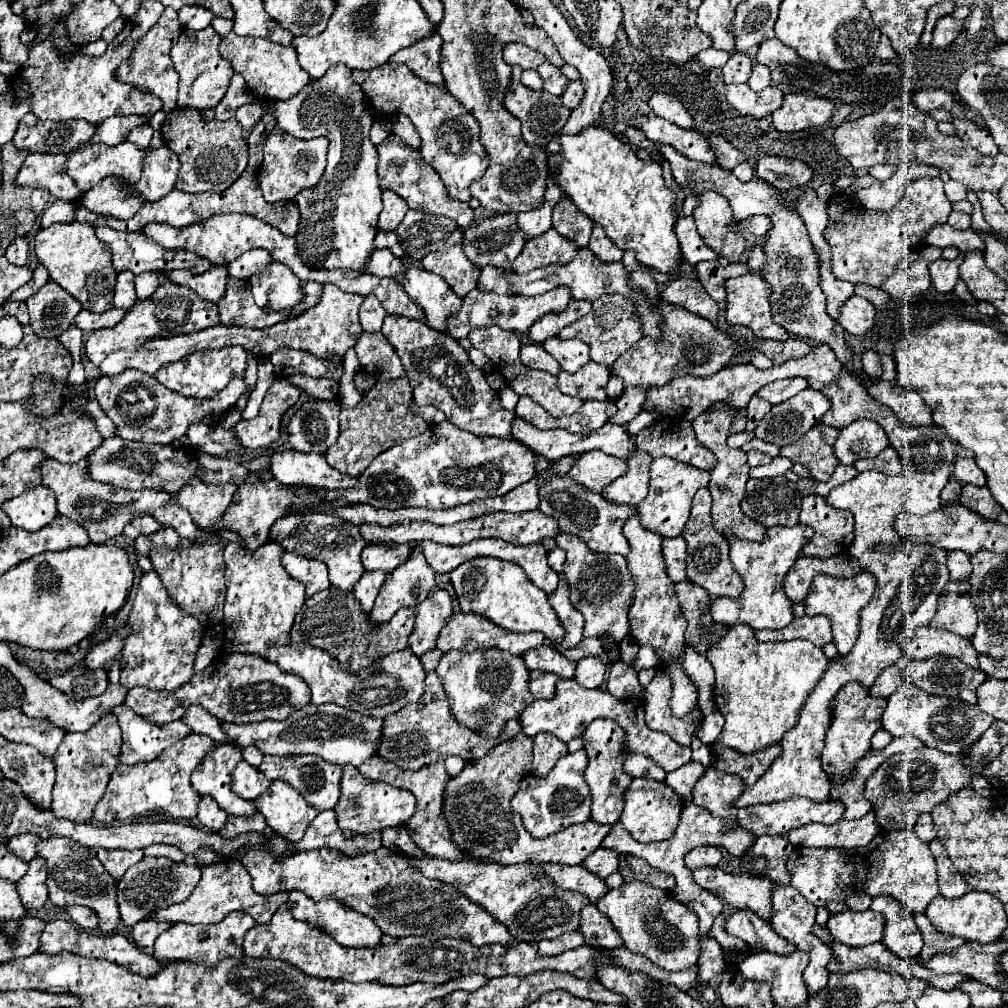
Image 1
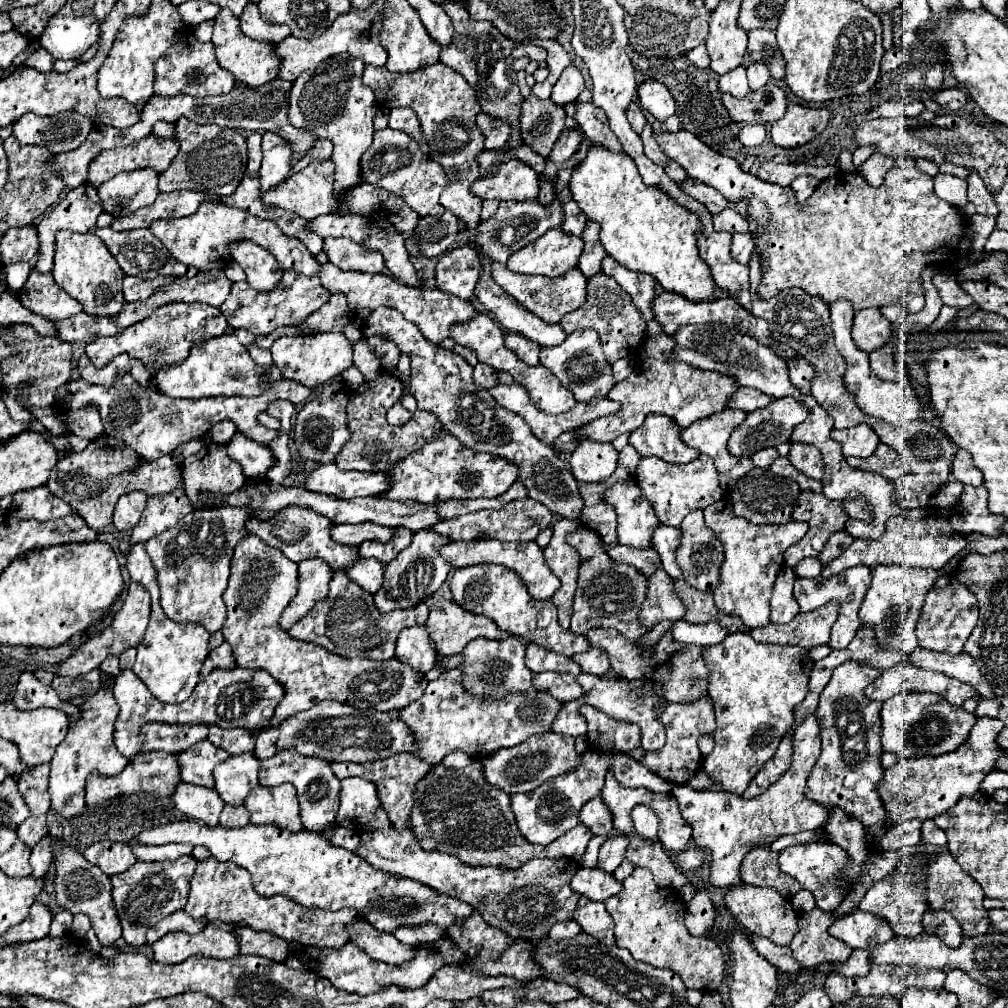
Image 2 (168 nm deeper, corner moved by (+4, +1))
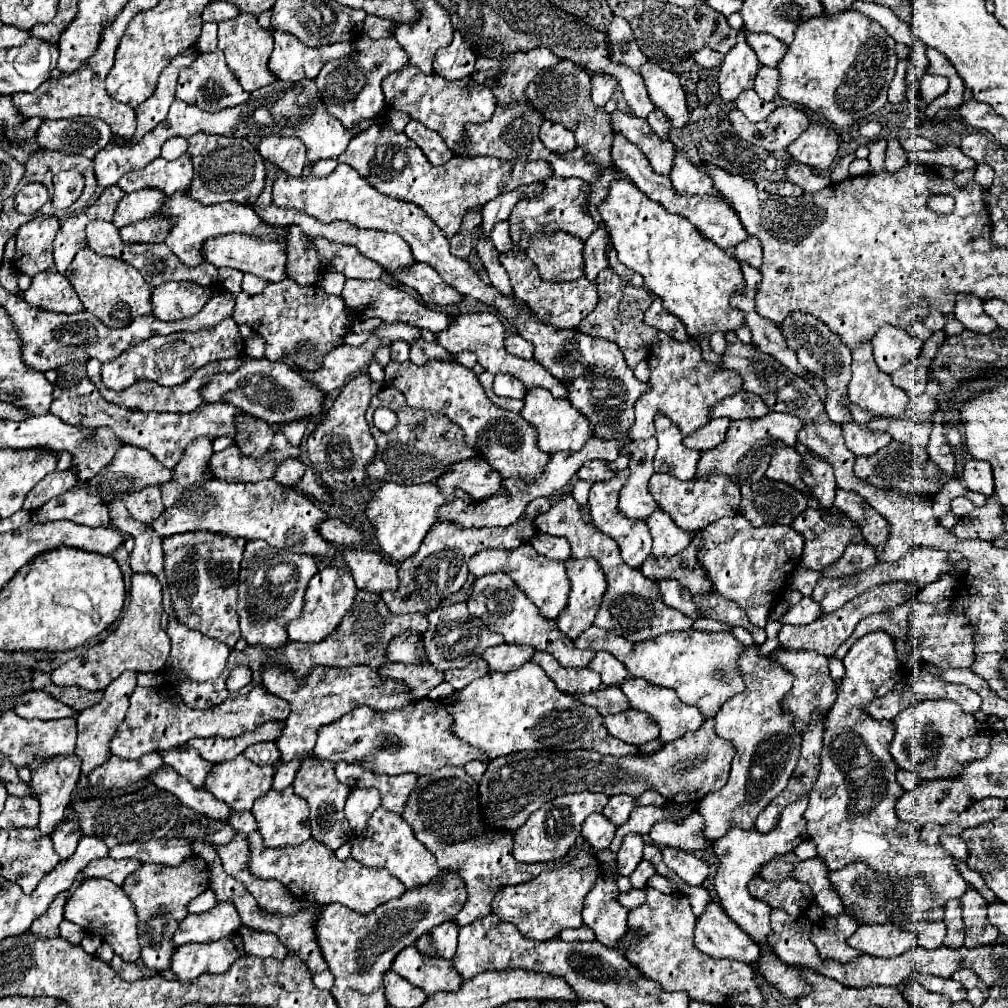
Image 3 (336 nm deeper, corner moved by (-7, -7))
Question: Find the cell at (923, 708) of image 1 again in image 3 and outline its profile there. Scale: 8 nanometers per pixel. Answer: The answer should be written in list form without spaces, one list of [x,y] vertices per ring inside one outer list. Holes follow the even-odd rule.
[[[949,700],[915,702],[897,714],[893,724],[895,736],[889,752],[899,768],[913,770],[919,778],[933,780],[957,776],[963,762],[983,758],[989,752],[989,728]]]

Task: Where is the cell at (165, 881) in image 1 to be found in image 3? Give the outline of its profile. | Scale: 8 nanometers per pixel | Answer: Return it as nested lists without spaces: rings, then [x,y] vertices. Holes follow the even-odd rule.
[[[191,856],[181,866],[155,866],[155,864],[143,864],[139,872],[131,874],[123,882],[123,890],[129,896],[129,900],[135,904],[137,912],[137,932],[139,932],[139,946],[141,946],[141,960],[151,970],[167,970],[171,964],[171,956],[175,952],[171,944],[173,932],[179,928],[181,920],[189,914],[187,906],[189,902],[205,892],[209,886],[209,872],[205,866],[205,860],[199,856]]]

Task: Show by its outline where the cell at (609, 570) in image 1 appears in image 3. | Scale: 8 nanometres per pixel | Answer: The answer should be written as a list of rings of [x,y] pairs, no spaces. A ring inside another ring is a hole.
[[[563,494],[549,512],[537,517],[537,528],[542,534],[553,534],[553,536],[565,536],[571,544],[571,556],[573,558],[595,558],[607,580],[607,590],[601,600],[601,608],[597,610],[597,616],[593,620],[593,626],[605,628],[609,632],[615,632],[631,642],[643,642],[649,638],[657,638],[667,632],[675,630],[689,630],[693,620],[689,616],[683,616],[681,612],[667,608],[659,596],[659,588],[655,582],[647,580],[639,568],[631,568],[623,562],[621,552],[613,538],[601,534],[593,524],[589,508],[581,510],[571,494]],[[590,519],[590,520],[578,520]]]

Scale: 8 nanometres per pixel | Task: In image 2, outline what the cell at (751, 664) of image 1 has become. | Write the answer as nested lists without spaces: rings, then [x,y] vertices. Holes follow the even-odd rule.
[[[732,632],[724,642],[704,650],[712,670],[708,696],[716,712],[714,750],[704,758],[704,772],[724,790],[742,796],[756,772],[774,756],[780,740],[794,724],[794,706],[808,692],[812,658],[806,648],[754,642],[750,632]]]

